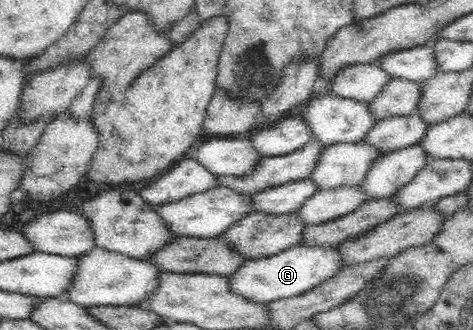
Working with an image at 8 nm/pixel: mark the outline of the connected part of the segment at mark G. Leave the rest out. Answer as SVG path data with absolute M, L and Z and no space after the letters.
M336 242L335 246L297 244L273 256L247 259L243 267L230 279L234 283L235 291L253 301L274 302L299 296L318 288L325 281L331 281L331 277L335 277L341 268L347 267L347 261L343 258L343 248L342 242Z

